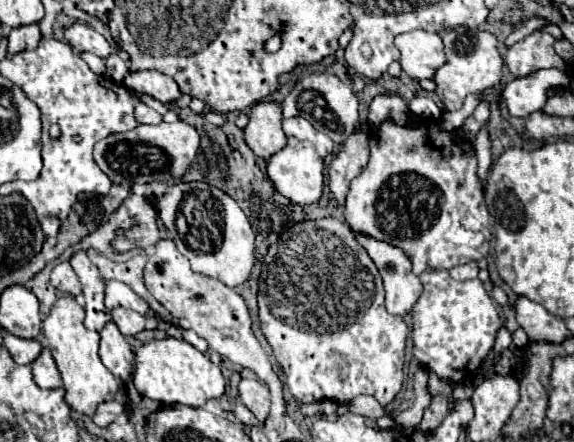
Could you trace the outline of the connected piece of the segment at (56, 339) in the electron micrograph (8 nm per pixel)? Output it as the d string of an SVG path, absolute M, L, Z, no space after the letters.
M72 295L60 297L56 305L52 307L50 315L42 323L42 333L46 337L48 349L52 351L52 357L58 365L58 371L62 373L62 383L66 389L66 403L82 415L92 417L96 407L104 401L114 401L118 393L118 381L114 375L102 365L98 357L98 341L100 335L96 331L88 331L84 327L84 309L76 303Z

